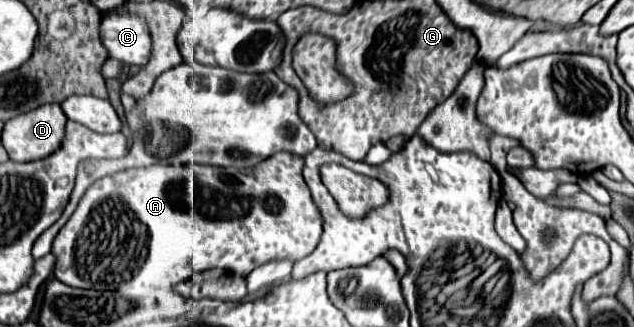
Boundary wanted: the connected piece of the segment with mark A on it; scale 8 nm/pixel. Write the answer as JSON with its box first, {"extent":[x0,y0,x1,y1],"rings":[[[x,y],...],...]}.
{"extent":[52,152,324,294],"rings":[[[278,152],[260,162],[260,166],[244,170],[202,164],[148,166],[96,180],[54,240],[52,252],[58,258],[54,276],[74,288],[120,290],[120,294],[124,294],[124,284],[170,288],[176,274],[184,278],[184,274],[192,274],[192,270],[222,268],[246,276],[270,260],[300,260],[318,246],[324,222],[302,178],[302,166],[302,156]]]}

